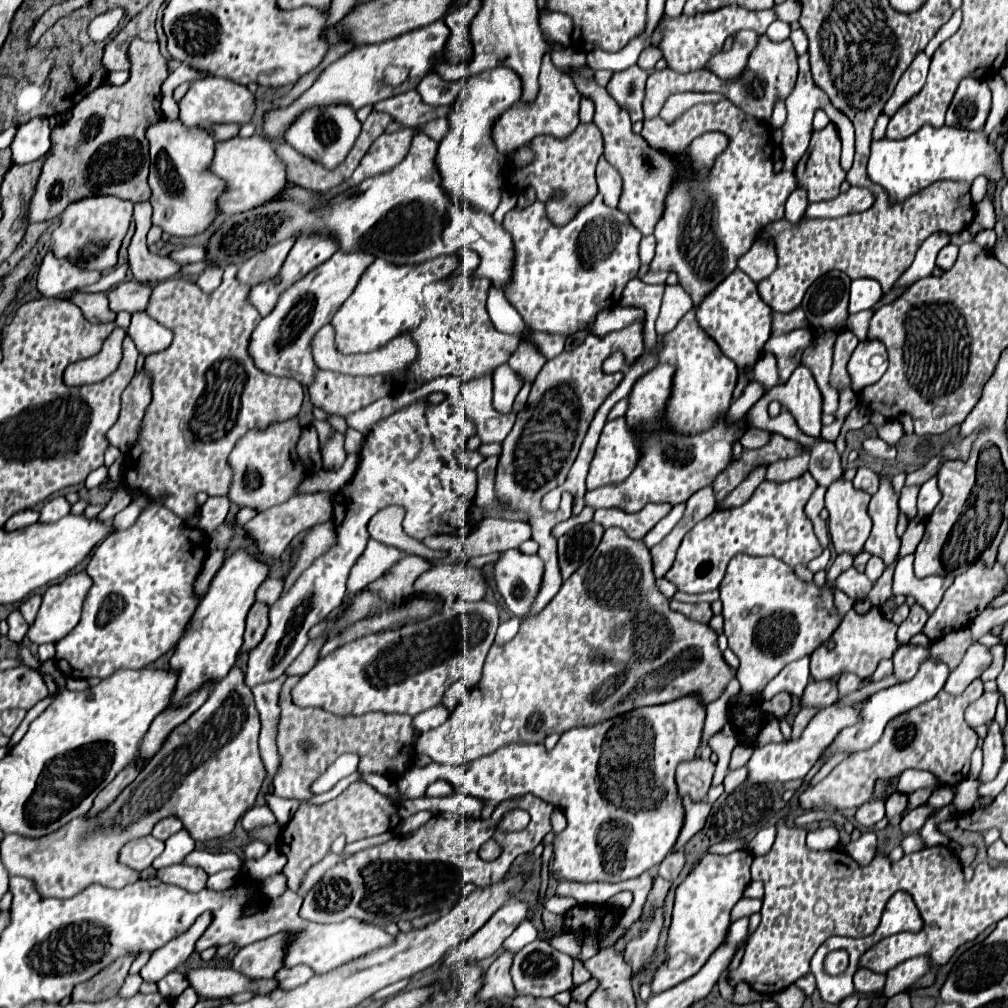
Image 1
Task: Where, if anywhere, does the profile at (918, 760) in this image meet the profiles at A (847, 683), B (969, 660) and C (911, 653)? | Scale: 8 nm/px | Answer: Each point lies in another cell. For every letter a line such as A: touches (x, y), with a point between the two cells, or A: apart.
A: apart
B: touches (962, 691)
C: apart

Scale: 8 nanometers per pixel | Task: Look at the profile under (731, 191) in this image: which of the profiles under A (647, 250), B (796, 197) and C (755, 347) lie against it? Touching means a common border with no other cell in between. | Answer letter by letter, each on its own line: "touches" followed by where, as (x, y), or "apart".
A: touches (654, 249)
B: touches (785, 201)
C: touches (714, 286)

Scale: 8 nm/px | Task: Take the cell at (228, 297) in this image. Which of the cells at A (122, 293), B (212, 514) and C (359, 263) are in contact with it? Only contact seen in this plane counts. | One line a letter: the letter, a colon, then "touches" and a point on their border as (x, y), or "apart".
A: touches (149, 298)
B: touches (217, 496)
C: touches (261, 369)

